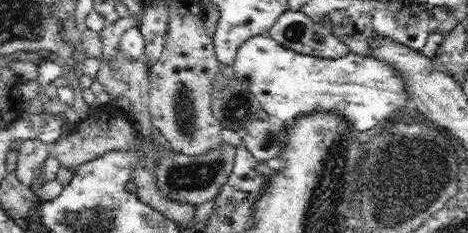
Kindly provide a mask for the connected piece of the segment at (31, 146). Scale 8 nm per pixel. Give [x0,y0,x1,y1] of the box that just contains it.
[16,140,51,187]

